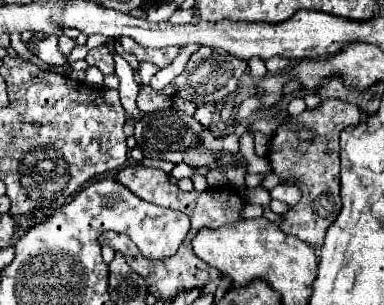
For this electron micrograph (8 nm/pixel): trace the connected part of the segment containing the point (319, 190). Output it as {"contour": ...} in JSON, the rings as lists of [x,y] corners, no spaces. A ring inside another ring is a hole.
{"contour":[[[322,100],[318,108],[304,110],[300,116],[290,116],[272,136],[270,150],[266,154],[272,172],[282,178],[286,184],[296,184],[302,192],[302,200],[282,214],[280,228],[286,234],[294,234],[300,240],[320,246],[324,242],[326,230],[336,220],[342,202],[340,202],[340,146],[338,138],[346,126],[360,122],[358,106],[342,100]],[[300,128],[308,128],[314,138],[302,140],[298,136]]]}

